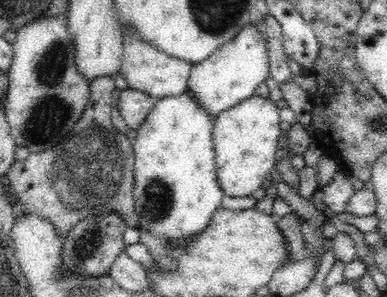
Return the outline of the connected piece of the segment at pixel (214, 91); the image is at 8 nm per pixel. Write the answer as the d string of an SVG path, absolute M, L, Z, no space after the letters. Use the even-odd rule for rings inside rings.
M266 17L248 22L238 33L216 49L208 59L193 64L188 90L198 100L200 106L210 110L212 116L238 105L241 101L257 94L257 89L270 75L270 56L268 56L268 34Z

